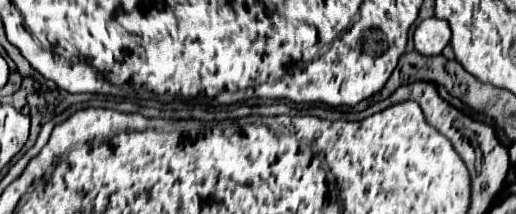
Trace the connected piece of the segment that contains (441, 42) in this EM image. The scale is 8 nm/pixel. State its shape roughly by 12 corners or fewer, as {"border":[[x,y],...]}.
{"border":[[426,19],[414,29],[414,49],[438,55],[450,43],[450,25]]}

